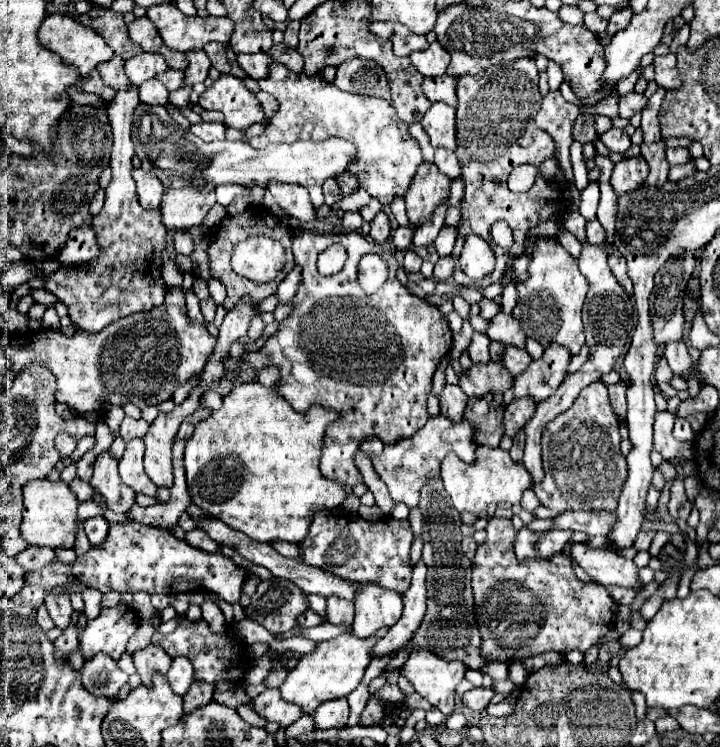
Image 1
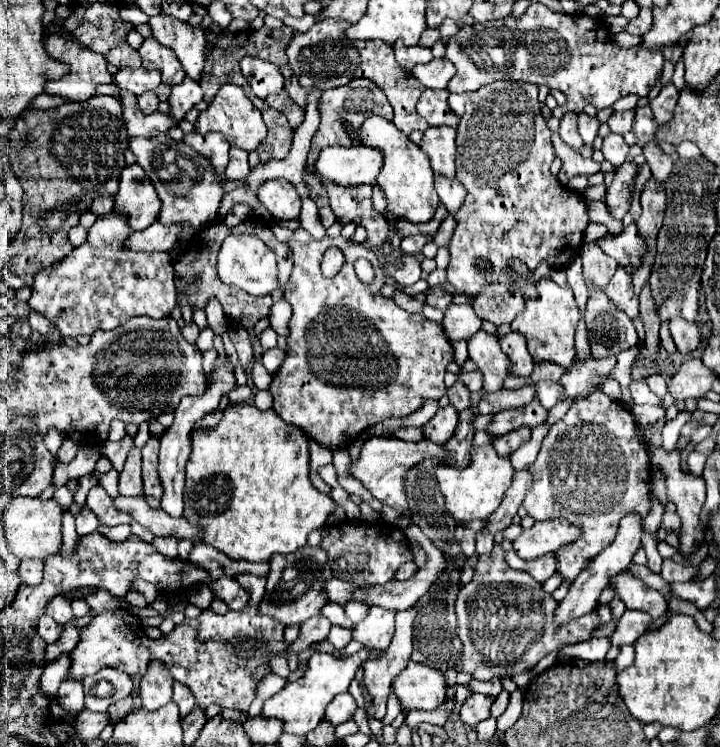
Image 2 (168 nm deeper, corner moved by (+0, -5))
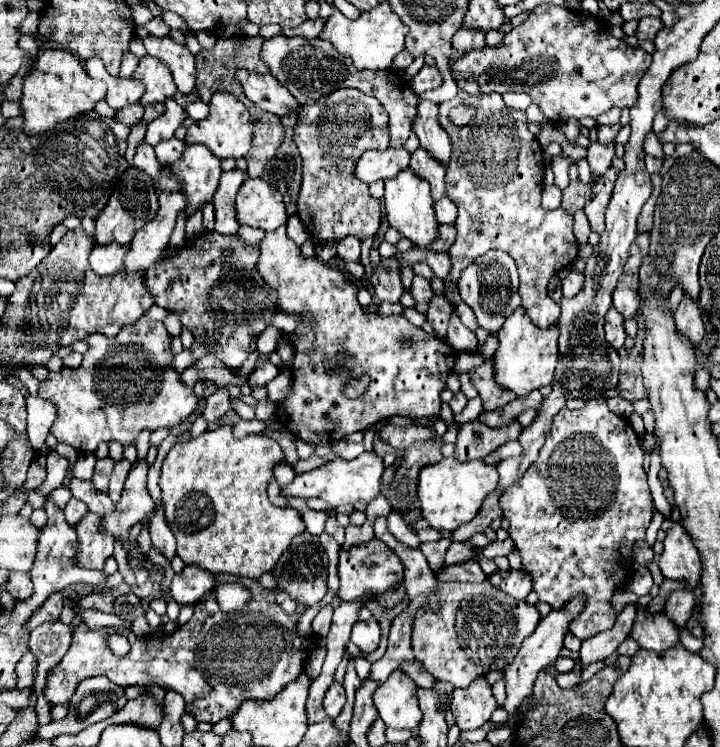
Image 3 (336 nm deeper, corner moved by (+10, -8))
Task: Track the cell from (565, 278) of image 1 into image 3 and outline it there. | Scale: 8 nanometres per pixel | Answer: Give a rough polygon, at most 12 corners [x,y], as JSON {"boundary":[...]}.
{"boundary":[[520,306],[498,330],[496,382],[524,396],[554,382],[558,322]]}

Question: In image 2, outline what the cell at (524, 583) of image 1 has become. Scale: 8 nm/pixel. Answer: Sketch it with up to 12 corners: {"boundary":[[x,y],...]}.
{"boundary":[[494,545],[456,599],[480,681],[534,669],[588,641],[588,617],[552,629],[556,601]]}

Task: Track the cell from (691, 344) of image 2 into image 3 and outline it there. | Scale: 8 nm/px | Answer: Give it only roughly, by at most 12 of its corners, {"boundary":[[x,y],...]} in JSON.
{"boundary":[[682,298],[674,314],[678,336],[694,346],[704,338],[698,304]]}

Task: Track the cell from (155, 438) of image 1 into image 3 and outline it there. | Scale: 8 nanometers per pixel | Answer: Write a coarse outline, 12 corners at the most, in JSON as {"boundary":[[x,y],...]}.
{"boundary":[[136,460],[102,530],[130,550],[128,530],[154,510],[146,460]]}

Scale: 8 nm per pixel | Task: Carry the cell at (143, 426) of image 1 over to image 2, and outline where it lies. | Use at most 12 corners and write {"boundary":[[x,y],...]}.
{"boundary":[[126,435],[118,443],[106,441],[102,455],[120,473],[134,439]]}

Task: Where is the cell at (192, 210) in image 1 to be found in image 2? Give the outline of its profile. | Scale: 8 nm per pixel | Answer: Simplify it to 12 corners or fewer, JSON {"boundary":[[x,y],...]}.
{"boundary":[[150,225],[124,241],[130,251],[166,251],[176,247],[180,229]]}

